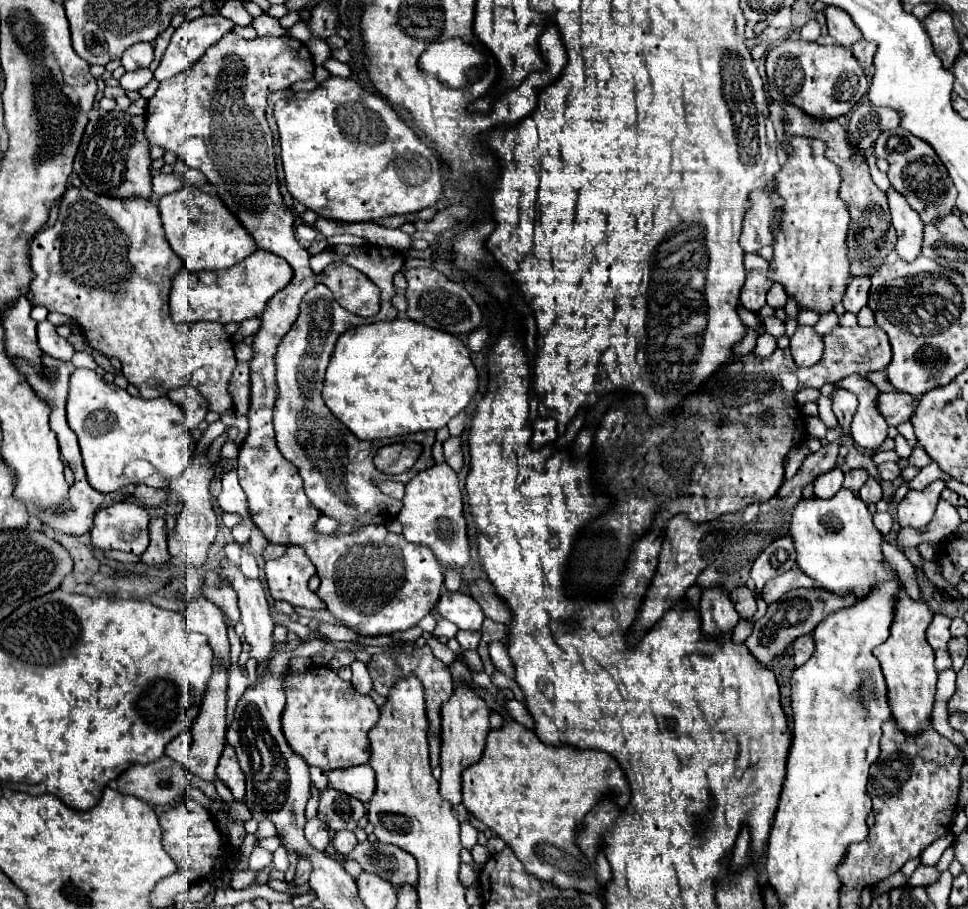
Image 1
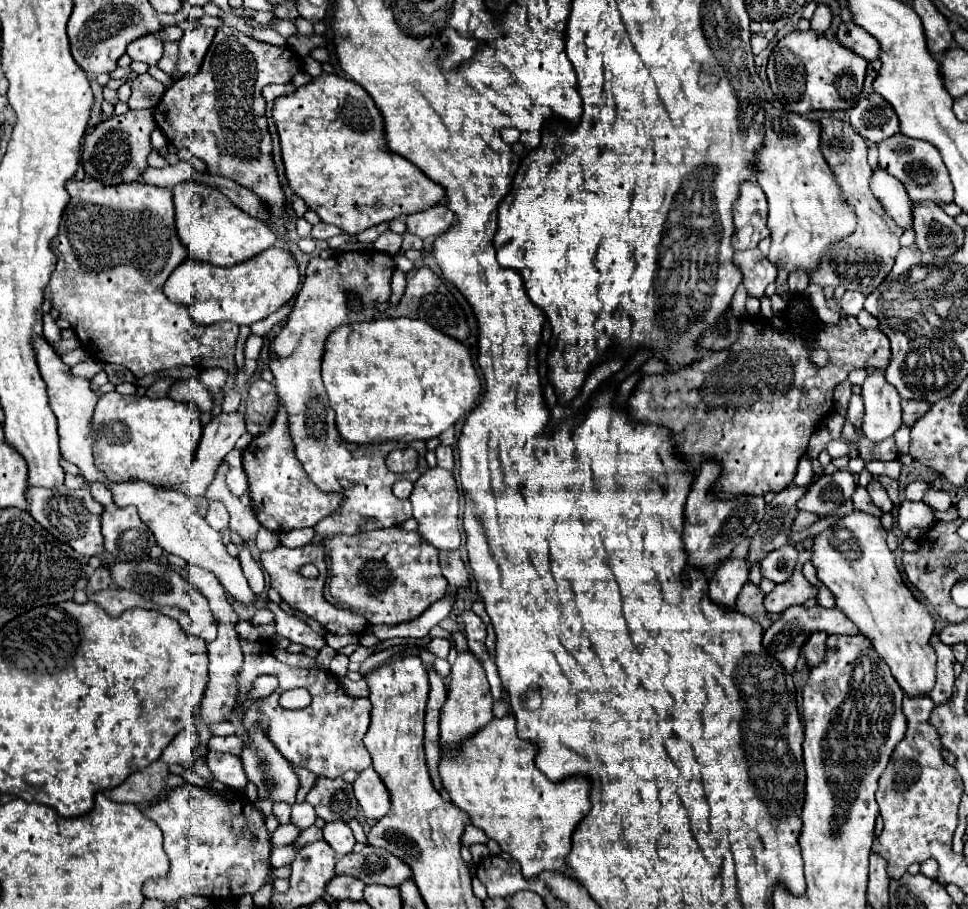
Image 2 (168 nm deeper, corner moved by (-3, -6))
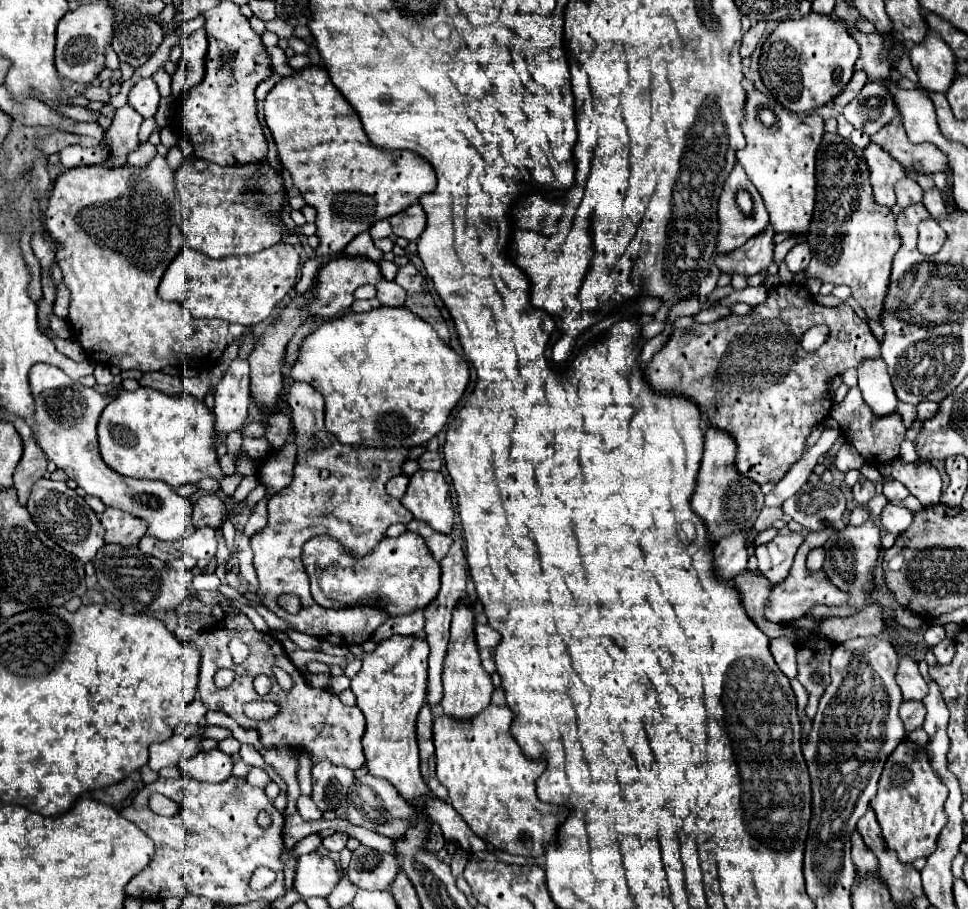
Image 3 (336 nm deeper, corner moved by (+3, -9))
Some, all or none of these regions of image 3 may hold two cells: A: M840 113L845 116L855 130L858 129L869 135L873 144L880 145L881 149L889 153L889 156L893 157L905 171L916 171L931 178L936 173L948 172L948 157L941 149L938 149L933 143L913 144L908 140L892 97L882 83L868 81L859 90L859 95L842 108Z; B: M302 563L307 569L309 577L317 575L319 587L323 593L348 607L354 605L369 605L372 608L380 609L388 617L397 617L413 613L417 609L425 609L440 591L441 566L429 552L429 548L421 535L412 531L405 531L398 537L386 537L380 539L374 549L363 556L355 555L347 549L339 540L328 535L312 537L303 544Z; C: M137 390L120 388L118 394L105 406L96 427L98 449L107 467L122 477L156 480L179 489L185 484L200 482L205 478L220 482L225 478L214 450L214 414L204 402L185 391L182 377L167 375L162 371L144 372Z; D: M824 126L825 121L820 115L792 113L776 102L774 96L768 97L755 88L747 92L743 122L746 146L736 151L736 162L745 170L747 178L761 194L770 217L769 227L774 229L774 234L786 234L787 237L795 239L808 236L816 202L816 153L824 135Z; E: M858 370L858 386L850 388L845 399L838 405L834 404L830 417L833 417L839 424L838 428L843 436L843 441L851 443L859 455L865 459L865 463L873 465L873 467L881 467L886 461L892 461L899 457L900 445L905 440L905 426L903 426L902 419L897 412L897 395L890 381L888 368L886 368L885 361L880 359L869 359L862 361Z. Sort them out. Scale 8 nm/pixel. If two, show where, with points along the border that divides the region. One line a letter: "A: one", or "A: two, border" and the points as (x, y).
A: two, border (897, 116), (874, 135), (870, 136)
B: one
C: two, border (140, 386), (148, 386), (170, 396), (179, 395), (185, 391)
D: one
E: two, border (858, 386), (862, 400), (875, 416), (883, 417), (896, 412)

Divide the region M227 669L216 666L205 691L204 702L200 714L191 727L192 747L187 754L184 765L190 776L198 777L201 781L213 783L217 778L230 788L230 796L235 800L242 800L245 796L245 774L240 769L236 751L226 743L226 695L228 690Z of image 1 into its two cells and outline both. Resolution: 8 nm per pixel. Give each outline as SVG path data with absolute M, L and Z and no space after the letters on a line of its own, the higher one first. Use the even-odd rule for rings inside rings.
M216 666L214 673L208 682L208 689L205 691L204 702L201 705L200 714L191 727L192 747L187 754L187 761L184 765L190 776L198 777L201 781L213 783L217 780L216 767L220 761L221 753L226 743L225 735L227 731L226 722L226 695L228 690L227 669Z
M227 743L221 753L216 767L217 778L230 788L230 796L235 800L242 800L245 796L245 774L240 769L236 751Z

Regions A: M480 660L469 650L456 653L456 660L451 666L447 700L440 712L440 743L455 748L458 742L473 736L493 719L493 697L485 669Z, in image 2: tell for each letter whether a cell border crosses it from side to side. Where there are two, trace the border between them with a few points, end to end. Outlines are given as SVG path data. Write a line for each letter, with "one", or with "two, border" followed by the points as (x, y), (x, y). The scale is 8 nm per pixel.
A: one

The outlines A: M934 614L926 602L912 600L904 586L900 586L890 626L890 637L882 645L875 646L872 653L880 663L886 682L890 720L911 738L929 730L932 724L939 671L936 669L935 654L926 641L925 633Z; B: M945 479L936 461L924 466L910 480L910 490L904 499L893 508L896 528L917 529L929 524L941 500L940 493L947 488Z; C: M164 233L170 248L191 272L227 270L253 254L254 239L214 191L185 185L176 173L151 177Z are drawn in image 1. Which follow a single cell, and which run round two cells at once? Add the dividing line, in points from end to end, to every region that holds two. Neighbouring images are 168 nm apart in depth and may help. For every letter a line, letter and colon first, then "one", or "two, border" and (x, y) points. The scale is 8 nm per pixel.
A: one
B: two, border (943, 478), (934, 479), (921, 489), (910, 489)
C: two, border (184, 186), (170, 193), (156, 198)

